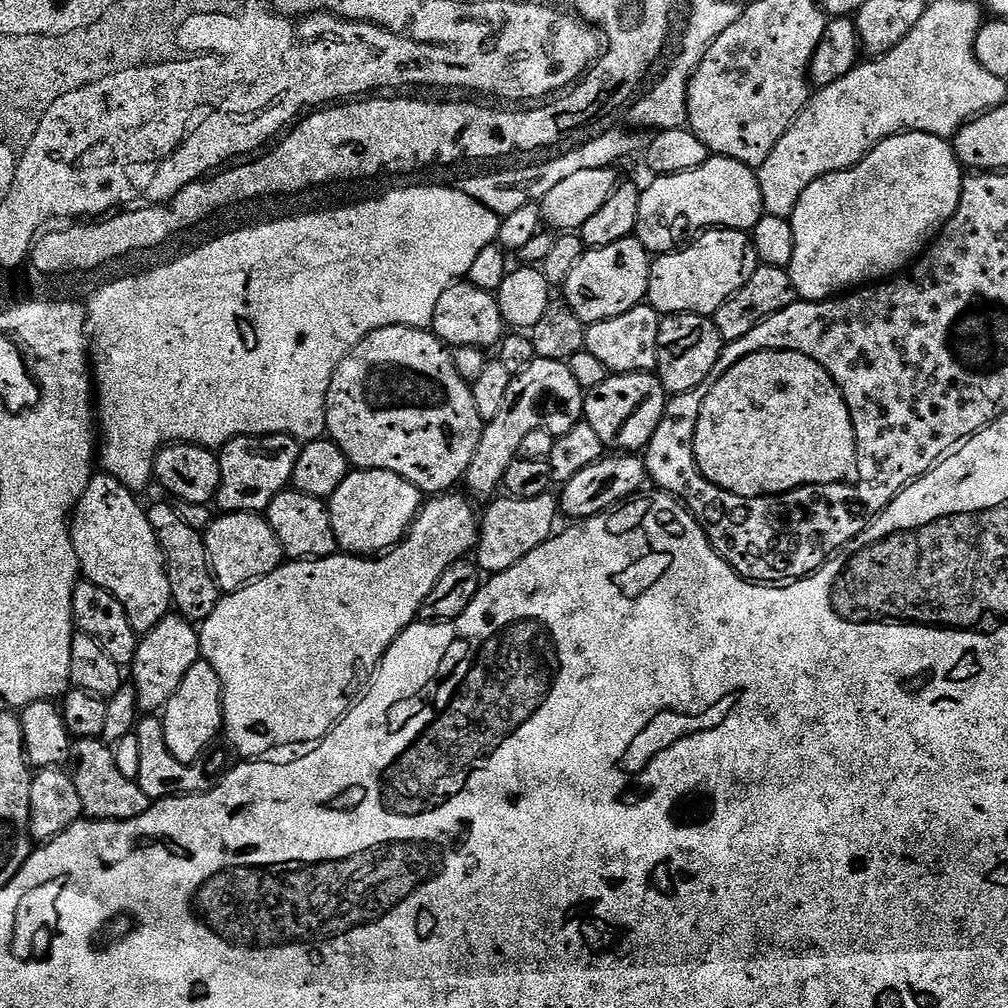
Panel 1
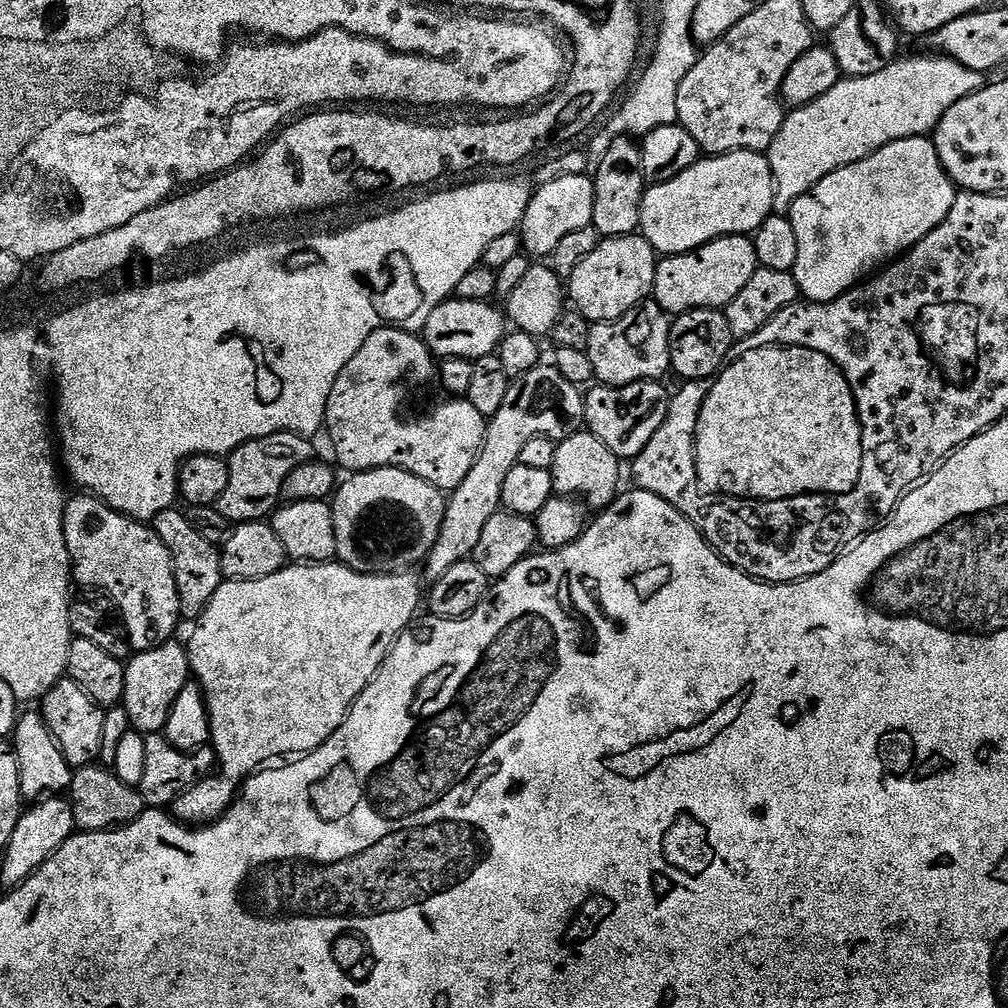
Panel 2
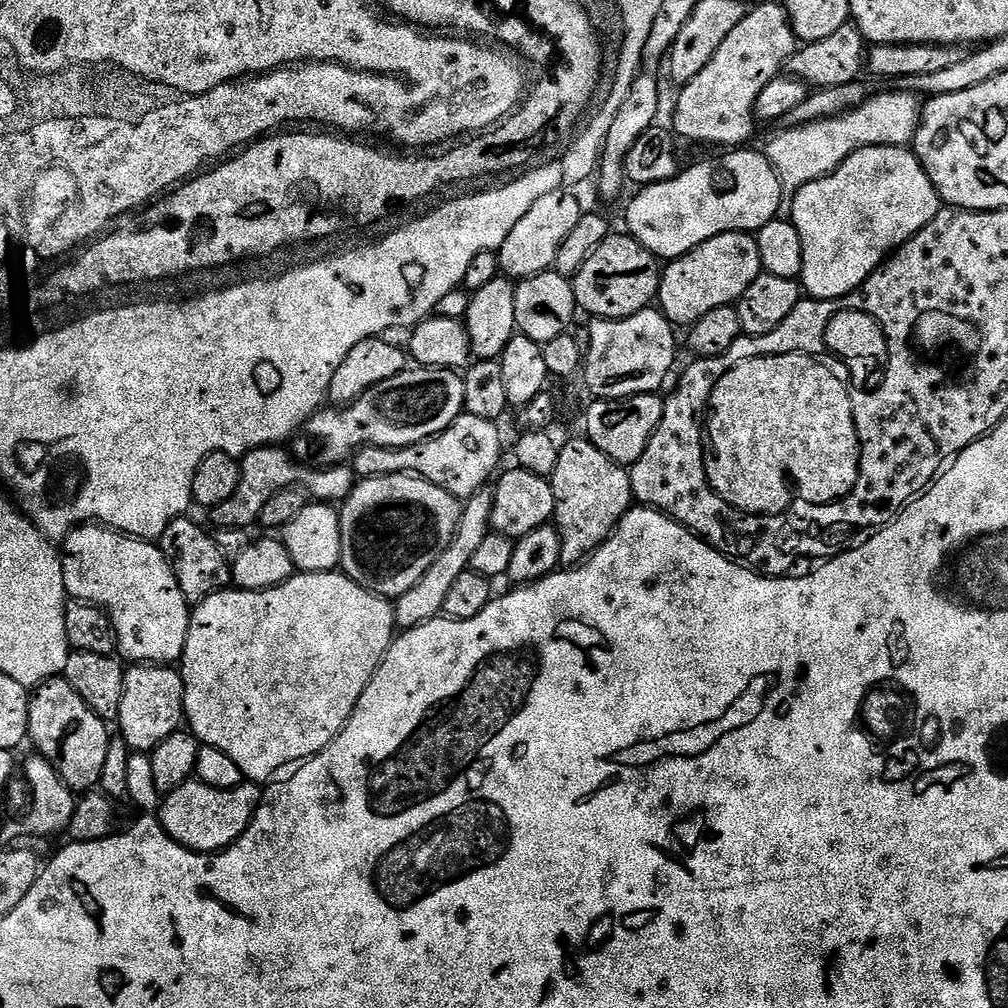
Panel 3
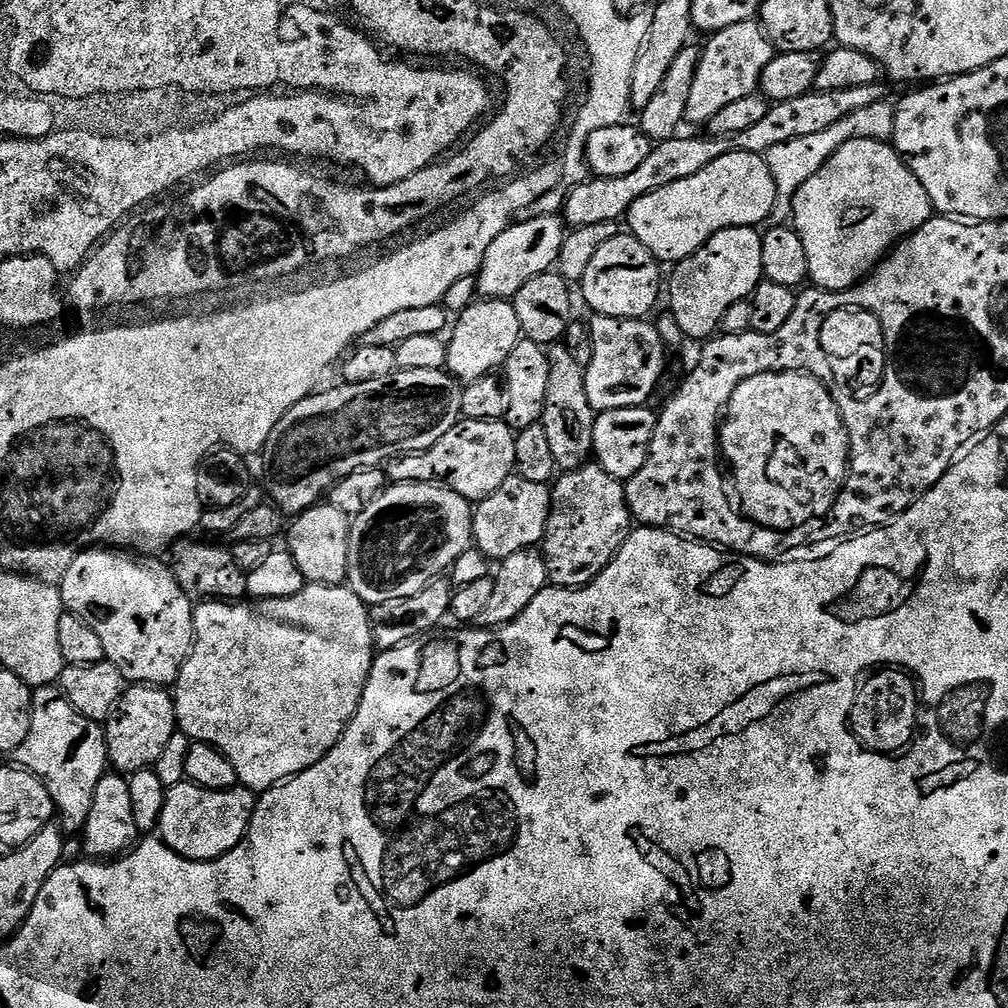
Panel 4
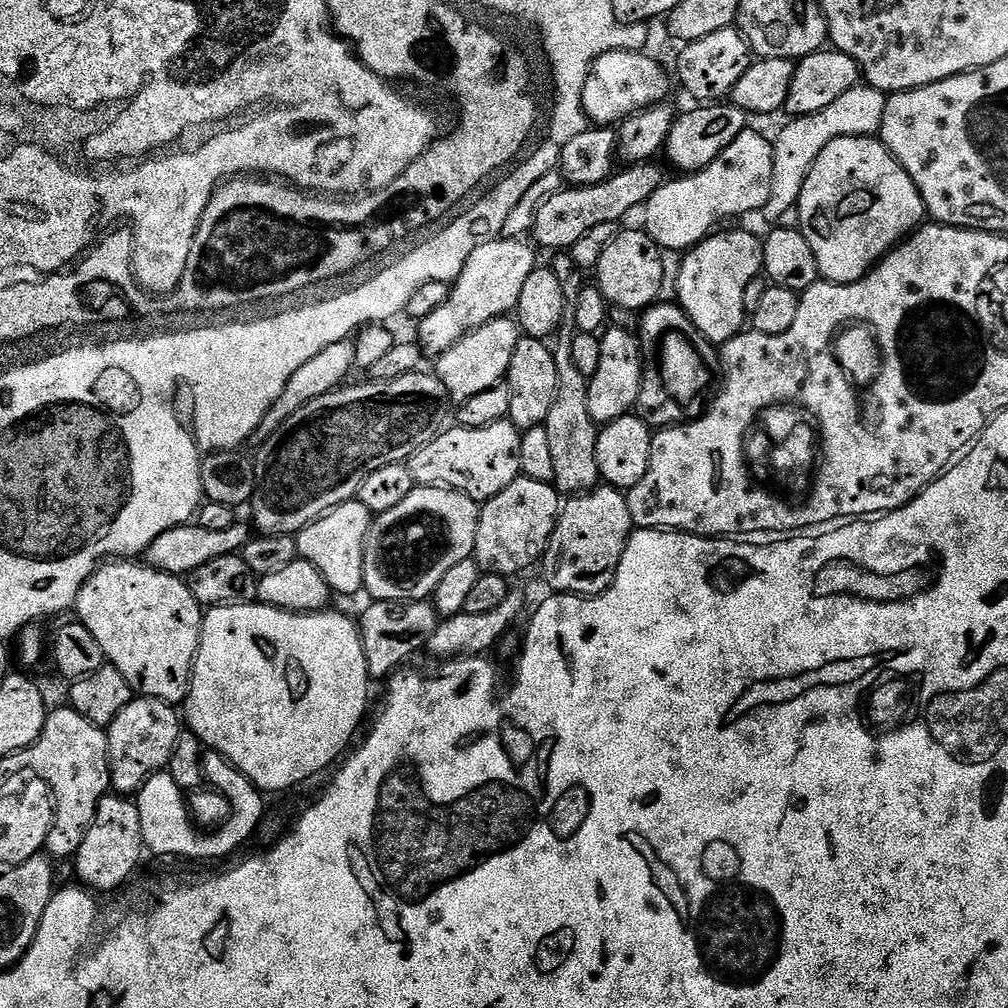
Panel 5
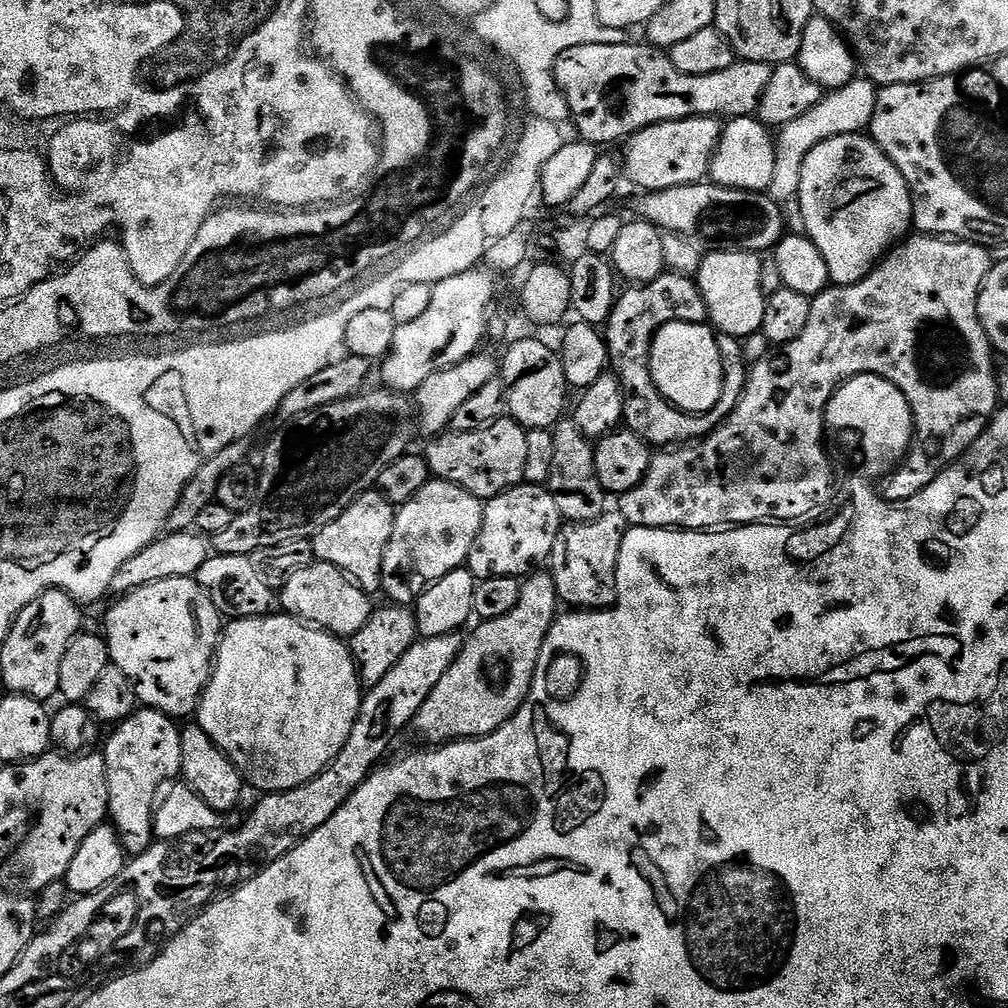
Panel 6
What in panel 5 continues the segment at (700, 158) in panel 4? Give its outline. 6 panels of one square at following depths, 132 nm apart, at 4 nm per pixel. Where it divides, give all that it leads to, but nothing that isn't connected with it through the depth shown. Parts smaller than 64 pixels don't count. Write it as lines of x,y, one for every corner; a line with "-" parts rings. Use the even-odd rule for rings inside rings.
656,162
633,164
620,170
624,172
617,171
609,176
601,184
585,188
565,187
563,192
554,194
554,198
547,200
542,206
542,210
538,210
536,224
530,233
531,239
541,249
544,247
571,250
574,242
578,242
578,238
582,238
582,234
594,230
594,226
619,225
620,219
627,212
634,211
636,207
639,209
641,206
647,205
655,197
656,191
665,183
666,176
660,173
658,165
659,163

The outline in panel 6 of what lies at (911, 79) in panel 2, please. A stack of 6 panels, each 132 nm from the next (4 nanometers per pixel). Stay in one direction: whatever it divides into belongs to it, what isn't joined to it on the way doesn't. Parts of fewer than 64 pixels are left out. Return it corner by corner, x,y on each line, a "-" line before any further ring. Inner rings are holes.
854,78
846,86
833,88
822,97
818,106
806,110
802,118
794,118
794,122
786,122
784,128
775,133
776,157
774,158
774,178
770,178
767,195
777,204
787,205
787,200
795,201
802,186
802,162
806,162
806,154
814,150
822,142
839,136
855,136
863,133
874,118
876,94
878,88
867,78

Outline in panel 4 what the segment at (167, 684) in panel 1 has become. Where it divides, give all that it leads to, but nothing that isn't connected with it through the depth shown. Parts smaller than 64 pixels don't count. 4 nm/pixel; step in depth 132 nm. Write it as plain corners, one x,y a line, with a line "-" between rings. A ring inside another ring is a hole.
138,684
129,687
116,712
106,721
108,758
111,767
121,774
151,769
162,758
166,742
178,730
176,702
163,687

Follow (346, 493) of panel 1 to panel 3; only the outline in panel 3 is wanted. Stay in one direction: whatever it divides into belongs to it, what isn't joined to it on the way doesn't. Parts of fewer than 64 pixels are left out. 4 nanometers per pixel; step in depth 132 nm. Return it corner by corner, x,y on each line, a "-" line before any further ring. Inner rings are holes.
411,474
399,476
369,476
361,479
339,509
342,530
340,568
355,584
360,584
376,596
395,598
406,594
434,566
438,554
450,546
460,521
462,504
446,490
434,486
429,480

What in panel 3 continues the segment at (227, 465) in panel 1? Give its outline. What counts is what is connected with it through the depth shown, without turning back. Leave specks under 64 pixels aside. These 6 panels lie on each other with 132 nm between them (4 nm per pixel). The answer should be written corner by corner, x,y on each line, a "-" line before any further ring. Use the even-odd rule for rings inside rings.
280,446
275,450
257,450
249,452
240,460
240,482
234,495
226,498
222,506
211,509
210,516
217,529
243,528
251,529
259,521
266,502
287,488
297,487
305,496
316,502
343,502
354,491
358,483
356,471
347,463
334,468
305,466
292,455
287,447

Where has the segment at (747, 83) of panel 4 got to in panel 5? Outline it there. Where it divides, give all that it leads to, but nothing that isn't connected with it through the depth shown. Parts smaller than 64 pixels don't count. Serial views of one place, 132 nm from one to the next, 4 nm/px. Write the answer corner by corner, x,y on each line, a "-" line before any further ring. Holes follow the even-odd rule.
733,26
706,34
706,38
685,43
676,60
676,72
680,75
680,84
693,96
696,102
720,102
731,97
734,86
742,74
754,62
754,53
749,48
740,29

